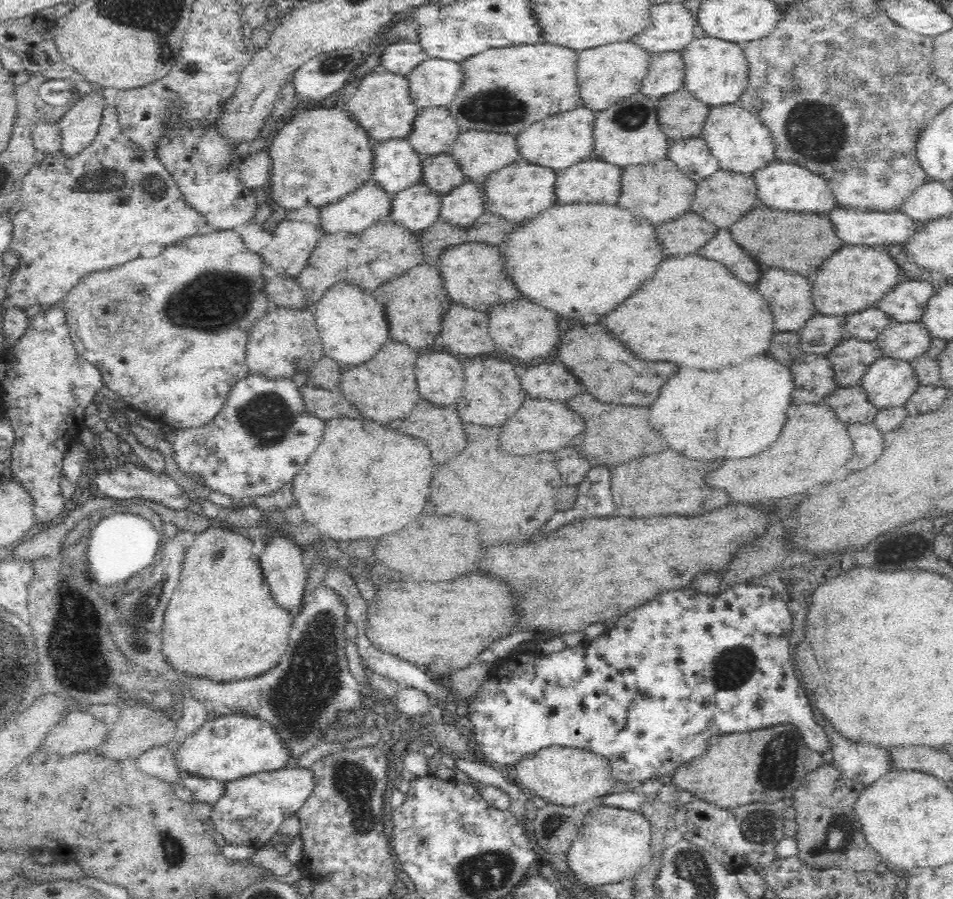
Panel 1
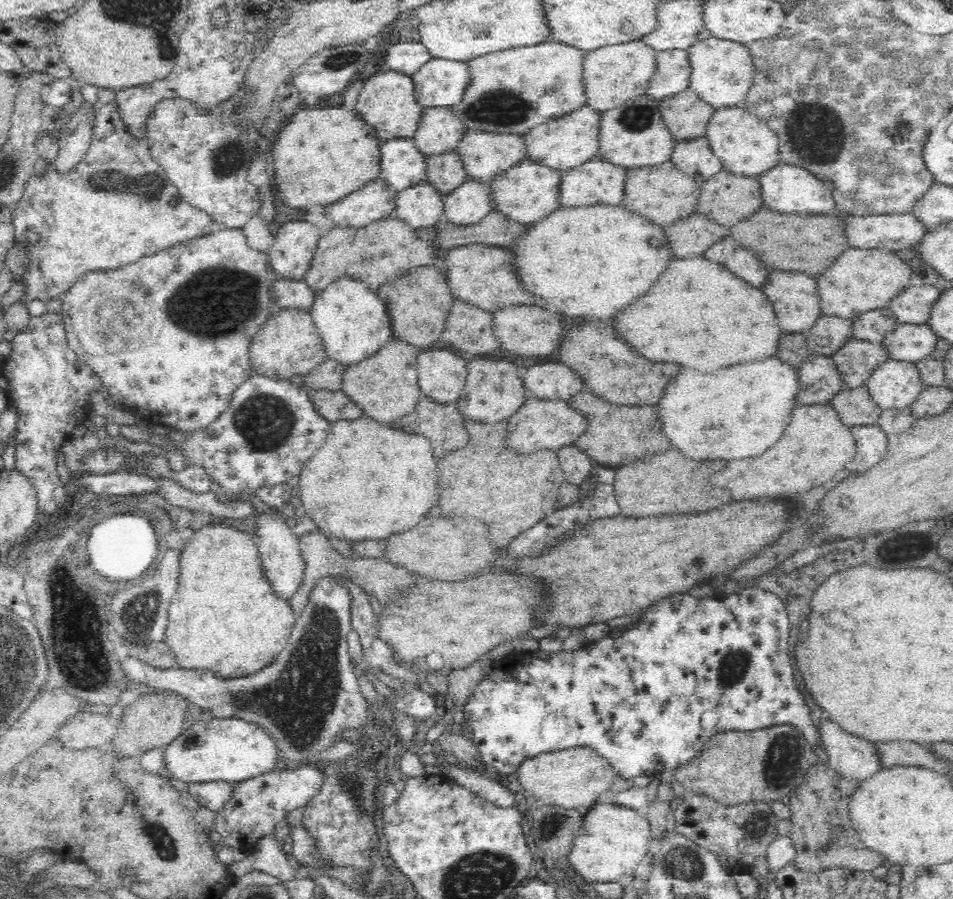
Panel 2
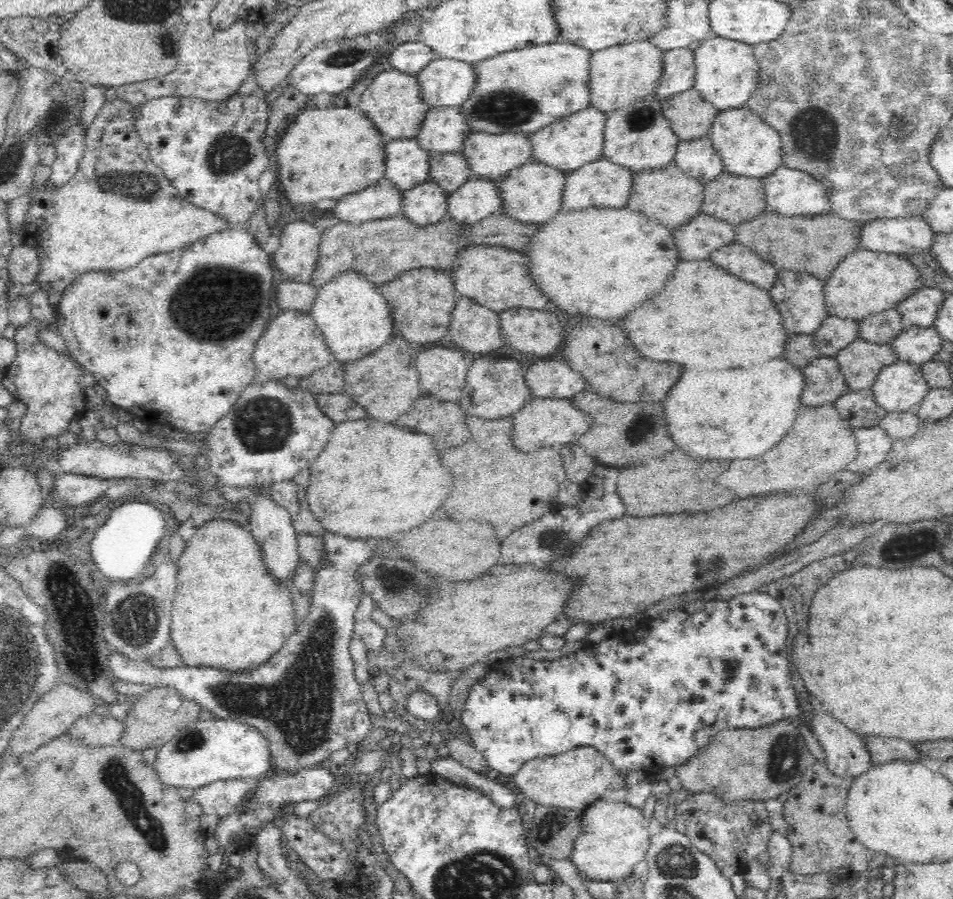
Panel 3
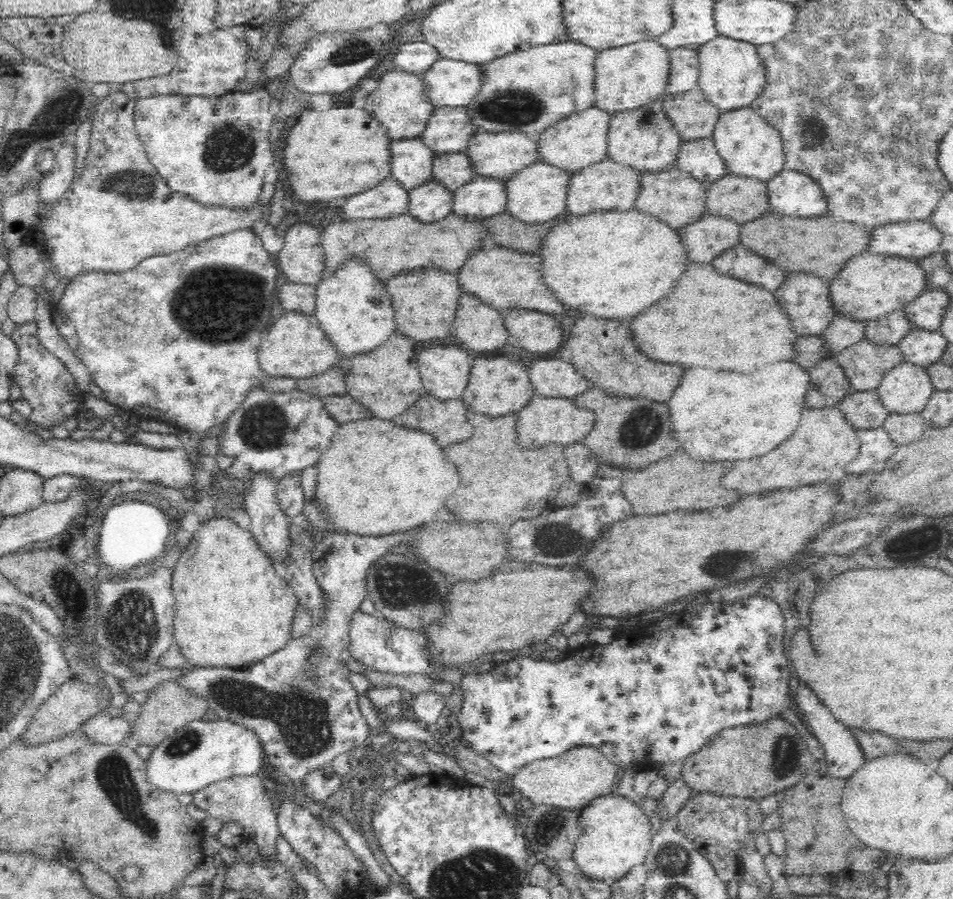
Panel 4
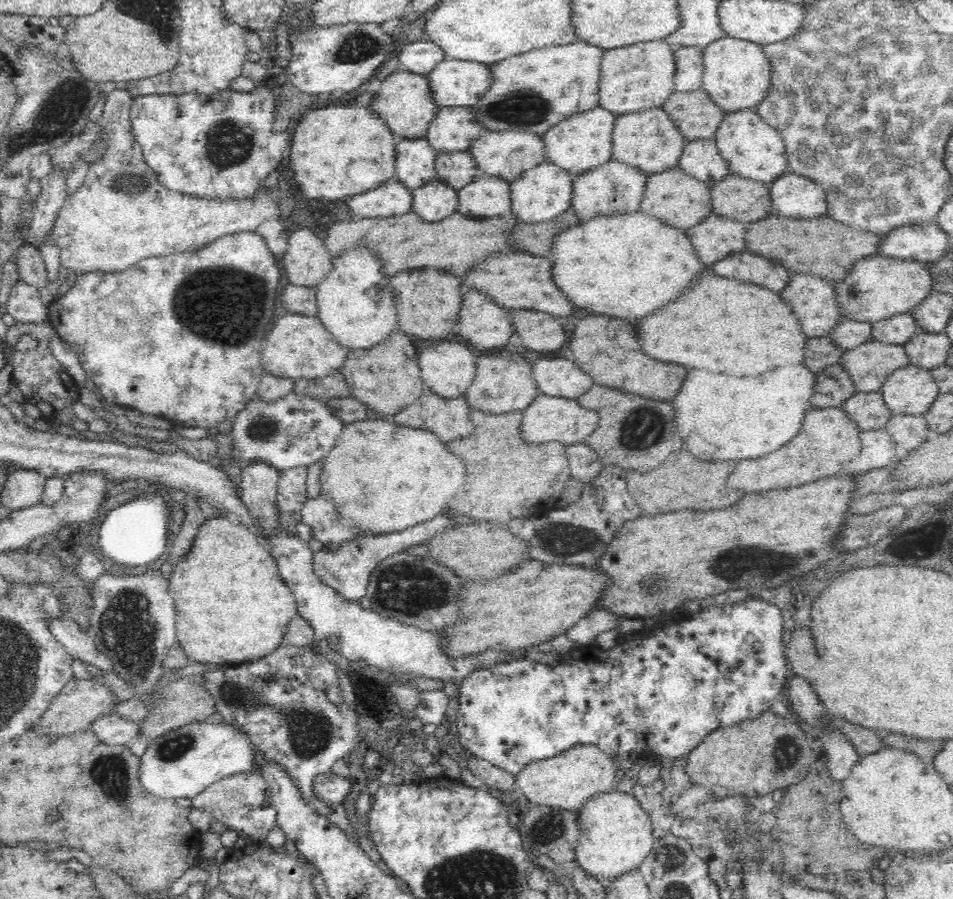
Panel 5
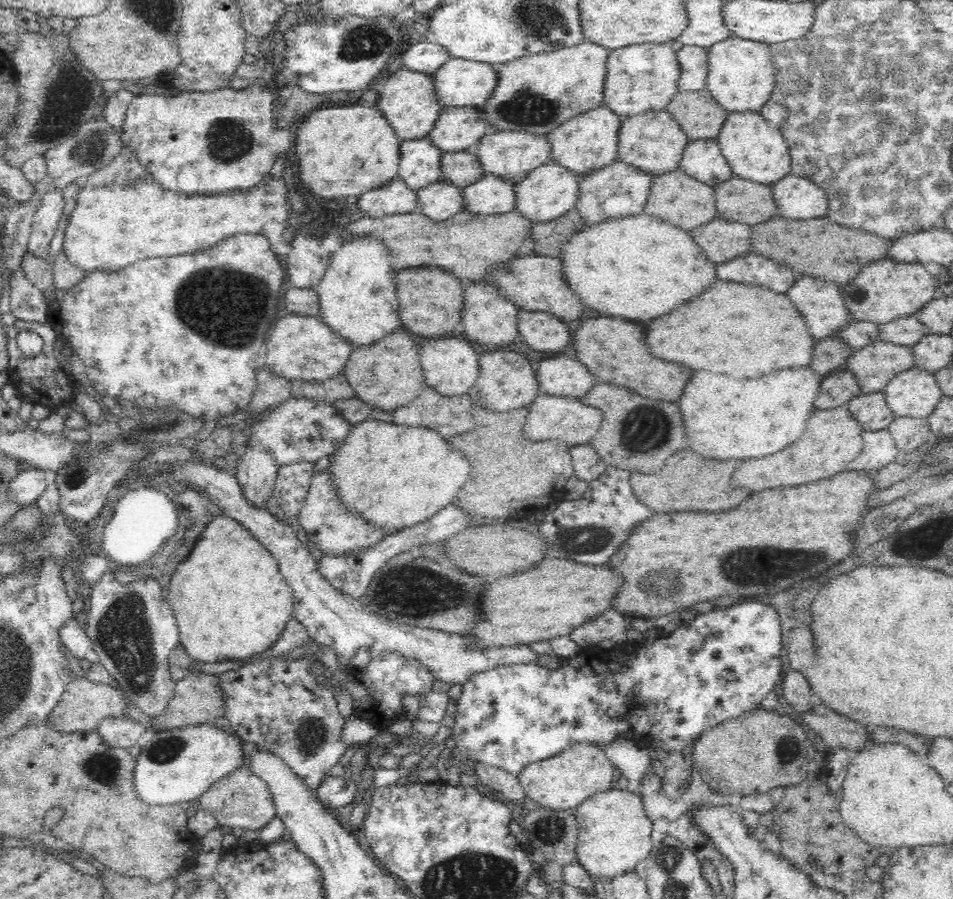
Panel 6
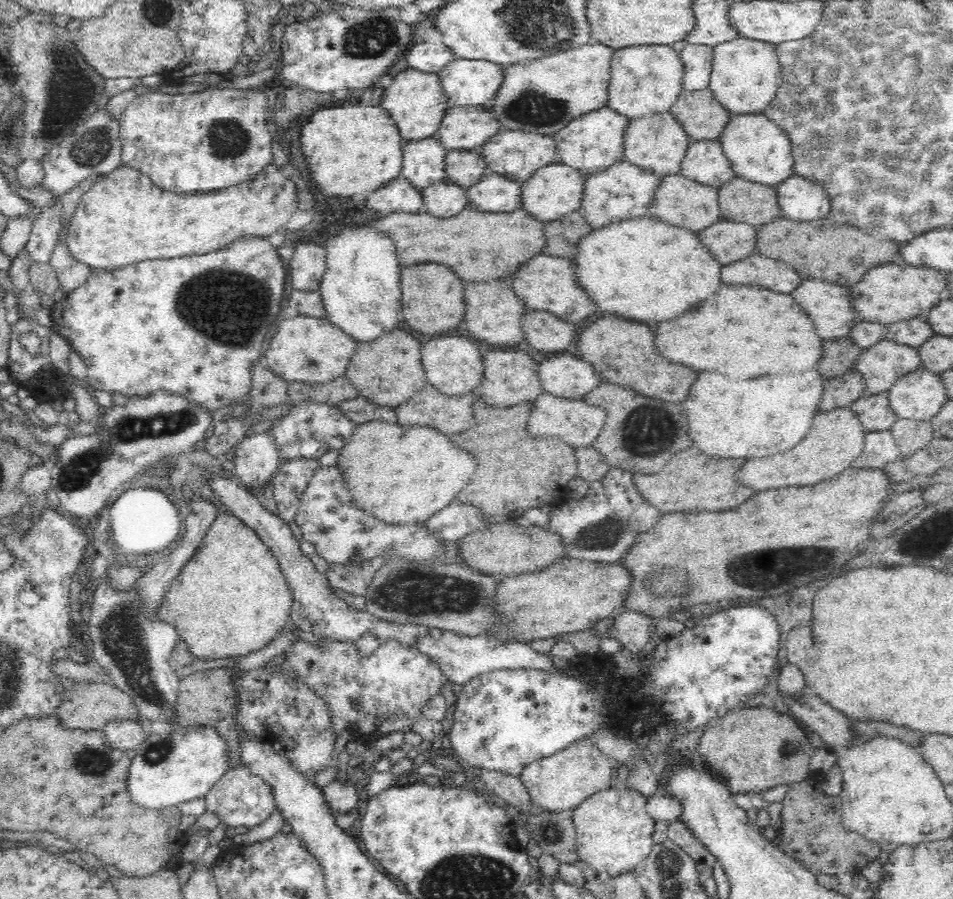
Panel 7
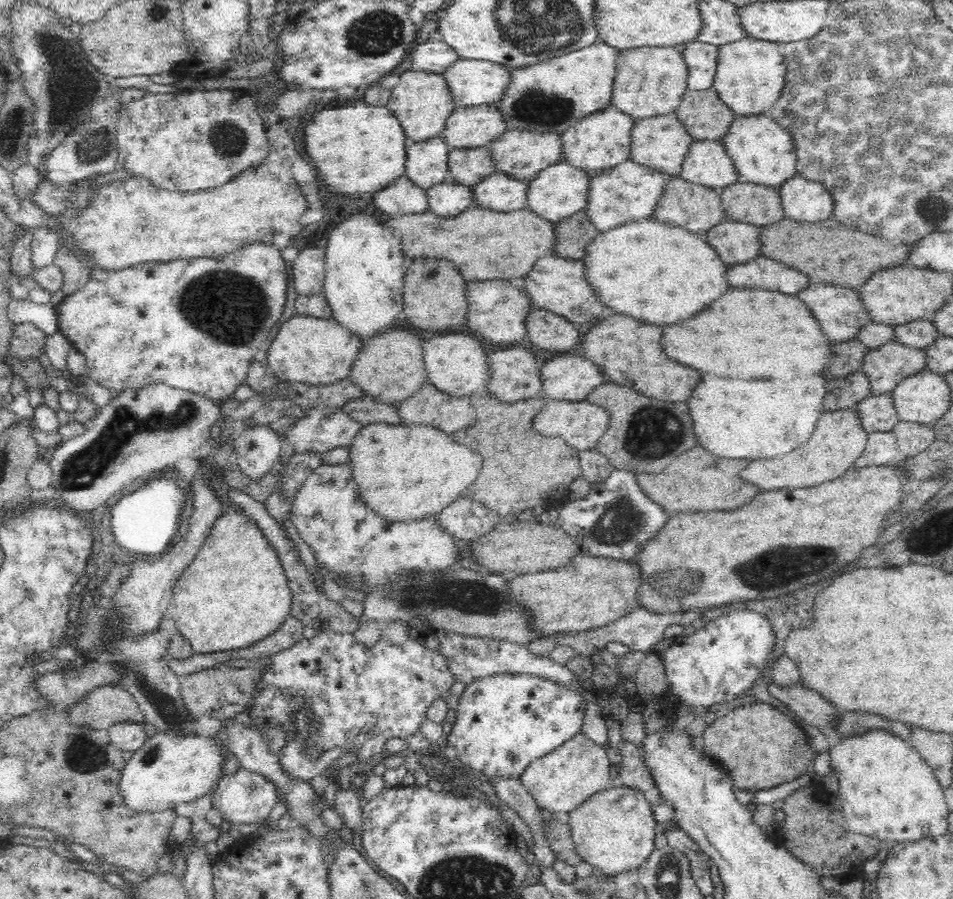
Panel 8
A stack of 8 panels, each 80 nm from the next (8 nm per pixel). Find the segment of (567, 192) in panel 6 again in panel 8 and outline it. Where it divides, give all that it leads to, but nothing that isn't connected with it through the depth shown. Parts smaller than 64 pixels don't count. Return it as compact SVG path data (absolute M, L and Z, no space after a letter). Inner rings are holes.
M558 162L543 168L527 183L526 204L536 216L557 224L563 218L576 214L587 203L589 178L586 171L566 162Z

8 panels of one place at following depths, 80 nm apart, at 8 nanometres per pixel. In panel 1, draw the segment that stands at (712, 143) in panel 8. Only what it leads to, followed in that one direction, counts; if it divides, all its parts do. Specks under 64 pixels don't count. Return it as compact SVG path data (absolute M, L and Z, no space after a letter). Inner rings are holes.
M701 135L675 140L667 150L668 158L676 162L678 168L696 183L720 169L718 159L711 155Z

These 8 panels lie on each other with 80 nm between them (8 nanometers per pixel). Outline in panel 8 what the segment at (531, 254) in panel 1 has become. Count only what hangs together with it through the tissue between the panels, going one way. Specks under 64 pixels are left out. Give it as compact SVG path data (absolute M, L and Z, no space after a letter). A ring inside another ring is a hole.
M654 218L628 221L610 230L600 231L586 245L581 261L588 286L604 306L608 306L612 312L630 314L632 318L648 324L676 324L686 320L728 290L724 278L726 266L702 235Z

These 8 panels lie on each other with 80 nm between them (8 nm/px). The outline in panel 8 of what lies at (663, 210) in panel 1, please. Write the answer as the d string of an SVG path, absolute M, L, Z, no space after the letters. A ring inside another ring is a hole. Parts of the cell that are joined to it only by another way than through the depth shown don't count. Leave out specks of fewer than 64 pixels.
M679 174L670 177L669 183L664 187L663 193L654 207L652 218L661 223L685 228L685 230L699 235L703 235L714 225L726 220L725 212L721 207L719 190L690 182Z

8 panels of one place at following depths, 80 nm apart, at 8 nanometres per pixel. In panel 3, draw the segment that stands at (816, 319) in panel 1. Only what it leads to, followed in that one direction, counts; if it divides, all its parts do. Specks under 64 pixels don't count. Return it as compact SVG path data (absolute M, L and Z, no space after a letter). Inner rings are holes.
M828 315L811 334L813 345L820 356L835 357L839 350L859 338L859 321Z

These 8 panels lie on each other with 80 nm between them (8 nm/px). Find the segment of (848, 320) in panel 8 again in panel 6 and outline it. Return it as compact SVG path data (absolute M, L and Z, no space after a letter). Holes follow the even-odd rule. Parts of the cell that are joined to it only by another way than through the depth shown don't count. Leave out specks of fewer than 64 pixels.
M804 276L804 278L796 280L786 294L794 302L800 316L806 320L808 332L810 332L810 336L814 336L814 340L837 336L839 330L848 324L844 300L834 282L824 282L820 278Z

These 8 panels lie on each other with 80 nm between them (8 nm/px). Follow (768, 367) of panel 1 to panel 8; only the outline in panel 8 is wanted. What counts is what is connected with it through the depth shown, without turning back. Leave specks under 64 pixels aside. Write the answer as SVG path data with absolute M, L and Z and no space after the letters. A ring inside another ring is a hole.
M704 374L688 400L698 444L724 458L770 458L782 456L804 444L822 414L824 378L820 374L794 380L730 380Z

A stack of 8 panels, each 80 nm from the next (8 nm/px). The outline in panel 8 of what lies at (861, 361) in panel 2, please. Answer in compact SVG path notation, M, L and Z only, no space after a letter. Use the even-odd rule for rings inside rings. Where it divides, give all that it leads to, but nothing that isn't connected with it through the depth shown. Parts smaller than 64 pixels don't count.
M894 340L868 350L860 368L870 383L868 396L891 393L901 380L920 372L925 364L924 349L908 347Z

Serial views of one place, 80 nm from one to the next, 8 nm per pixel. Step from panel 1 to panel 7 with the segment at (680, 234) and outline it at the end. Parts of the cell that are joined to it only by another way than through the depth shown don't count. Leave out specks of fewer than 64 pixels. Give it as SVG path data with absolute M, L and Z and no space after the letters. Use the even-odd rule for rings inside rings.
M720 220L699 230L696 235L716 262L730 264L754 255L756 231L756 226L746 222Z

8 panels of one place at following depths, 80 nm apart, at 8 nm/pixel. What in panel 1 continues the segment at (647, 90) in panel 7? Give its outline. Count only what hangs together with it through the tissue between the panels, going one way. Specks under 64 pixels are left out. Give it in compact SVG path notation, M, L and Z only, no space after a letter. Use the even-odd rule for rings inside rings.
M630 41L598 45L578 52L575 60L575 78L577 79L579 102L592 112L607 110L619 100L638 93L642 79L647 73L649 53Z

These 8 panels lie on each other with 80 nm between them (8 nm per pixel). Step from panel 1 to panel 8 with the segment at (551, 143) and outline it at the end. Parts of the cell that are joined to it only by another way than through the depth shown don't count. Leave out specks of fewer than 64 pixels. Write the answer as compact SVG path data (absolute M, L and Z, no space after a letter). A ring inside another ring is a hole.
M610 105L602 111L594 112L574 122L559 133L562 143L562 162L566 162L587 172L590 177L598 175L621 162L629 159L630 156L630 131L635 120L618 108Z

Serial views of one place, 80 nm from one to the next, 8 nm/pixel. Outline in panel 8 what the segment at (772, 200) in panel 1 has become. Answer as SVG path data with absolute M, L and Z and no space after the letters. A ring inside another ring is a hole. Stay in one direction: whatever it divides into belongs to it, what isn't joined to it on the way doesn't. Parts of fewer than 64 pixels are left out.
M796 175L778 189L784 218L808 222L830 218L832 196L822 183Z

